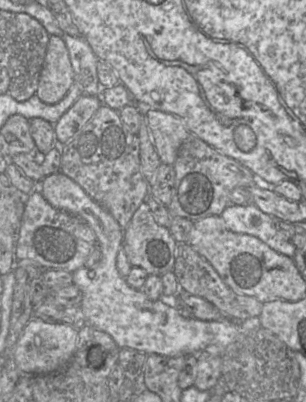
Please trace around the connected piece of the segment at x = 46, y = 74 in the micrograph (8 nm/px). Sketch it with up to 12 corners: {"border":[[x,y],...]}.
{"border":[[50,35],[36,95],[60,102],[74,84],[68,49]]}

